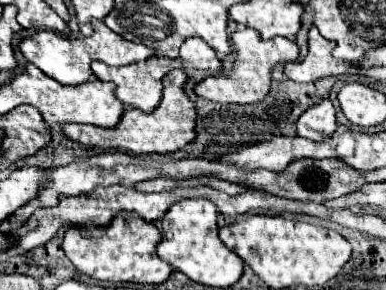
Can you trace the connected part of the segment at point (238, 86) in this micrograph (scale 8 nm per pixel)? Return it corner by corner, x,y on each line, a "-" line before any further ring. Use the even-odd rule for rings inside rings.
241,28
231,36
235,42
235,52
237,52
237,62
235,70
231,74
221,74
221,76
211,76
205,78
201,84
197,84
195,92
201,98
207,98
211,102
225,102
225,104
255,104
261,102
271,88
271,72
275,64
279,62
295,62
299,56
299,46
289,40
289,38
271,38
263,40
257,30
253,28

